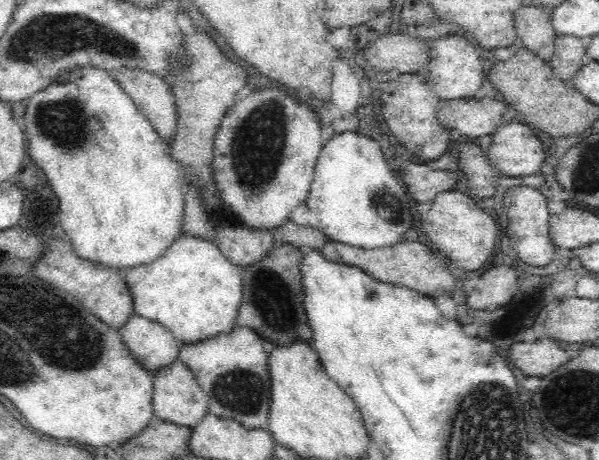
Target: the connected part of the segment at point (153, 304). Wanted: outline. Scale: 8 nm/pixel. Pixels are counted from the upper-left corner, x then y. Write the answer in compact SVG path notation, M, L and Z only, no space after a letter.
M182 231L182 234L172 242L172 246L164 252L164 256L148 264L124 268L122 274L132 293L134 313L148 320L159 322L174 335L179 343L192 344L208 336L230 334L237 326L236 316L242 302L241 268L230 262L214 241Z

